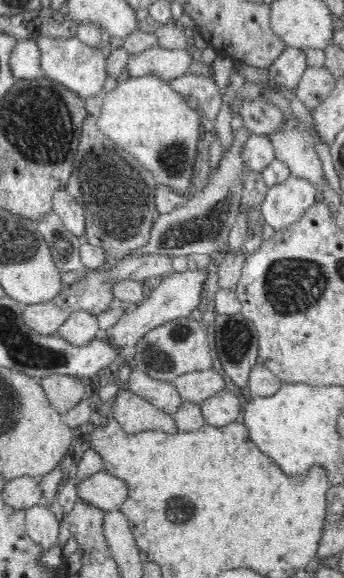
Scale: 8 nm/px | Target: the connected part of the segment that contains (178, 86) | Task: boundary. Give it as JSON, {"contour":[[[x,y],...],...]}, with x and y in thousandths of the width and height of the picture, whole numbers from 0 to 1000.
{"contour":[[[555,123],[488,140],[497,152],[526,166],[570,171],[576,185],[605,204],[605,211],[628,204],[648,178],[642,154],[628,149],[619,135],[593,130],[567,130]]]}

